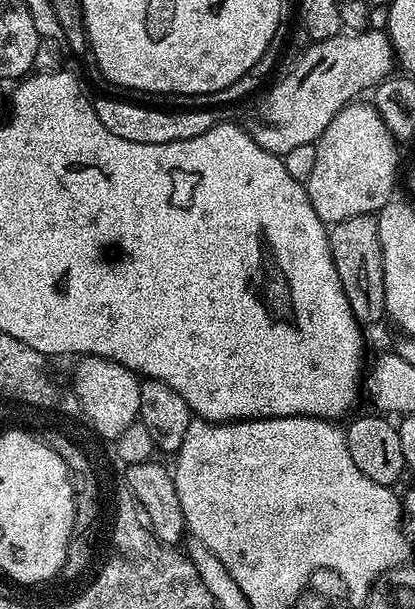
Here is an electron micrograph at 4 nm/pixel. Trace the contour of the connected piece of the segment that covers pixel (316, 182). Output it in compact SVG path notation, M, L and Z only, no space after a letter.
M352 101L342 107L315 143L317 161L305 186L317 217L328 225L340 223L349 217L377 213L393 199L391 190L395 187L395 174L399 171L399 151L395 148L398 147L397 141L389 133L385 121L381 121L374 105L363 102Z

